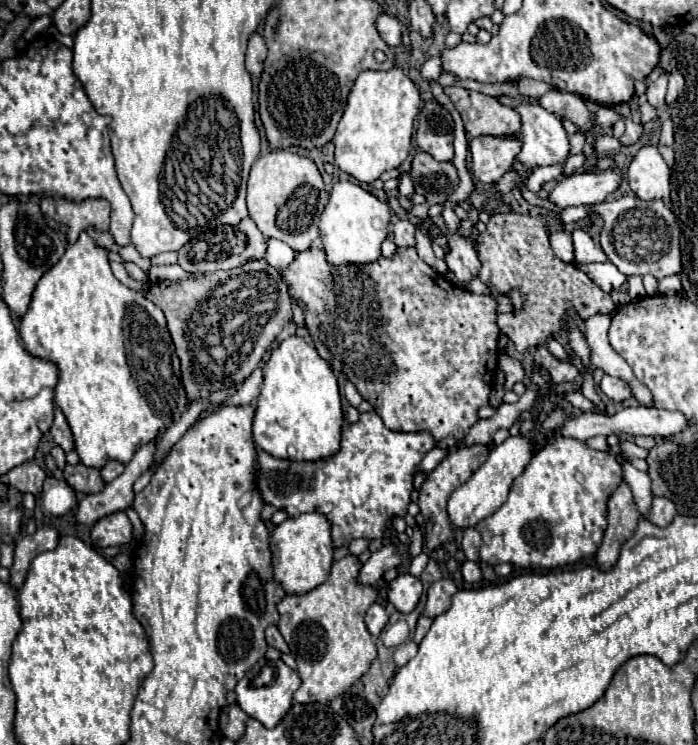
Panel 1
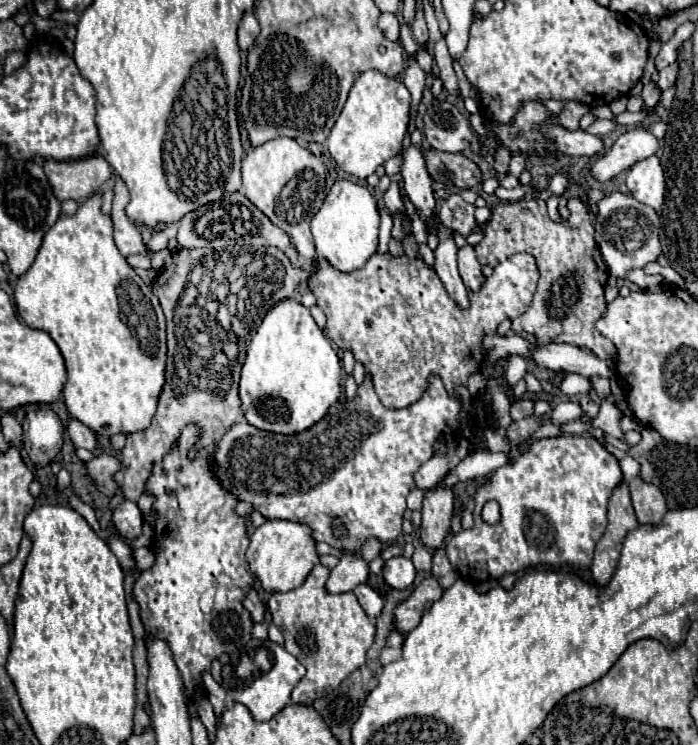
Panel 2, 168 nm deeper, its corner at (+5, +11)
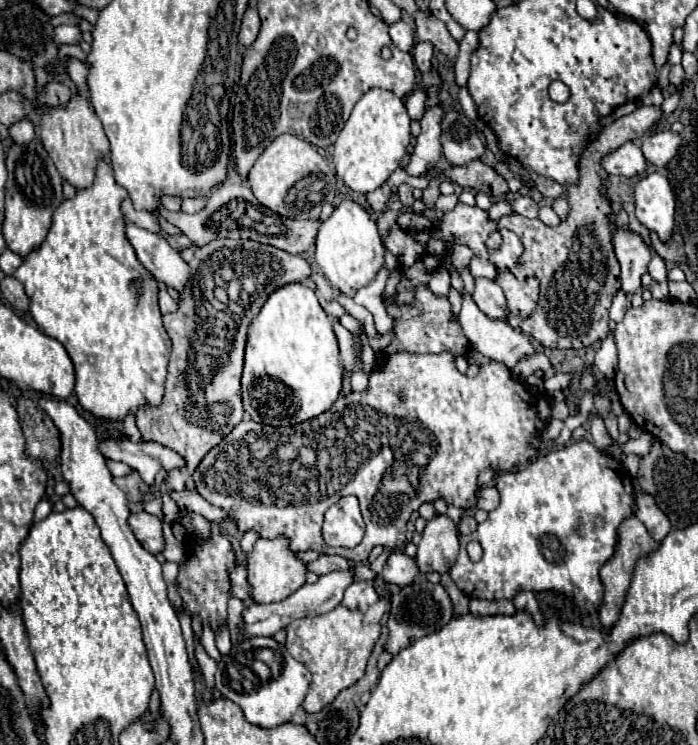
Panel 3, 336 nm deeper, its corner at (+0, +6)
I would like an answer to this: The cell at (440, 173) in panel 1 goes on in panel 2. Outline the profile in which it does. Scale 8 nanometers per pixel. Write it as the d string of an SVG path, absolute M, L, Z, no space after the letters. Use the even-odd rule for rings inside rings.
M430 149L424 155L430 177L446 187L472 189L482 183L480 167L462 153L444 153Z

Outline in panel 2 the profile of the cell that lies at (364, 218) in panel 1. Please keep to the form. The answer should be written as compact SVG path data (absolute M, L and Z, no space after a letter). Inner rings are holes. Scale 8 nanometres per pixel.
M340 179L334 183L334 187L324 199L324 205L312 219L316 253L320 259L326 259L338 271L344 271L344 273L356 271L376 253L378 227L380 227L380 215L372 193L358 183Z

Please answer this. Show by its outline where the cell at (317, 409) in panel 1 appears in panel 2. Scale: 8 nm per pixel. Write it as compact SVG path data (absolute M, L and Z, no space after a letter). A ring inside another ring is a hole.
M296 299L278 301L264 315L256 335L252 337L246 353L246 361L242 367L240 379L240 401L244 417L250 425L272 431L272 433L298 433L314 423L318 423L330 405L334 405L340 397L340 359L332 349L324 331L314 323L308 307L304 307Z

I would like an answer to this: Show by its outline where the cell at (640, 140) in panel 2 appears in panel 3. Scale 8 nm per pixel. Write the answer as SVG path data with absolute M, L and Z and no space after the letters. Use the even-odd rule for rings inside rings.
M669 130L653 132L639 142L639 148L645 160L653 166L665 166L673 158L673 154L679 150L679 146L681 146L681 136Z

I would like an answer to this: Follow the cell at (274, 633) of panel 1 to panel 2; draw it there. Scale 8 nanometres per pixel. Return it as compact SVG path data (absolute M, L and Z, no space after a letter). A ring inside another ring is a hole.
M250 589L244 597L244 607L250 611L254 621L264 621L264 603L260 601L258 593L254 589Z

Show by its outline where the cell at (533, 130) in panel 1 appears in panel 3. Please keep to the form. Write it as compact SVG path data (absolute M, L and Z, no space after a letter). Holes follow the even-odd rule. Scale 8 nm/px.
M627 142L617 150L605 154L601 158L601 168L607 174L621 174L621 176L637 176L647 168L647 162L635 142Z

